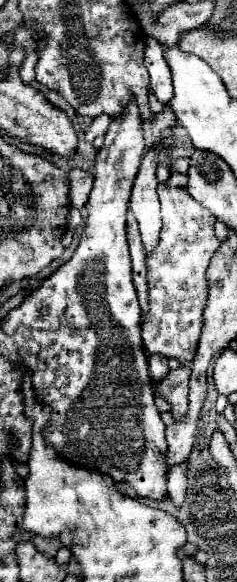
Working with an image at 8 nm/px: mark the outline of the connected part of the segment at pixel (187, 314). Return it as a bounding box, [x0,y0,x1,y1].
[142,172,220,364]

